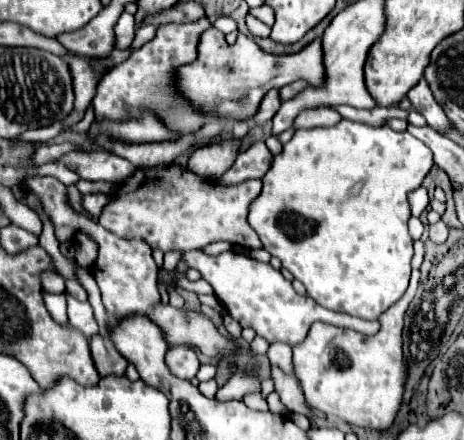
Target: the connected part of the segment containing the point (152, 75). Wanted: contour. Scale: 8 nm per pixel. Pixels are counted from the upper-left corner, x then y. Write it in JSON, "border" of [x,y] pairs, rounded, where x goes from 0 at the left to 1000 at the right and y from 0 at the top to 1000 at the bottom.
{"border":[[[435,41],[427,50],[409,55],[353,55],[341,64],[341,77],[332,91],[306,100],[302,109],[284,114],[284,123],[241,155],[224,182],[211,195],[211,214],[198,227],[203,255],[211,273],[267,273],[280,268],[293,255],[315,250],[345,259],[349,277],[358,277],[362,295],[375,295],[379,305],[409,305],[440,286],[444,268],[427,245],[414,245],[414,232],[401,232],[379,200],[379,159],[384,150],[414,145],[427,127],[427,91],[440,68],[448,68],[457,55],[453,45]]]}

